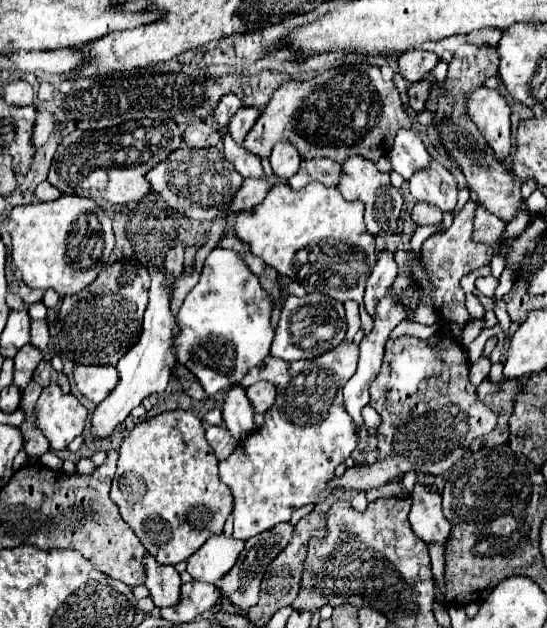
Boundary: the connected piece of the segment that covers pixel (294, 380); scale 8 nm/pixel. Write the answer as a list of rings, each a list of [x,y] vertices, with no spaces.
[[[343,340],[337,348],[317,356],[317,360],[283,362],[273,356],[267,356],[257,368],[249,370],[249,376],[245,376],[241,384],[249,388],[259,380],[267,380],[275,384],[277,398],[275,404],[265,412],[265,424],[257,428],[251,436],[247,436],[225,462],[219,462],[221,482],[225,482],[231,488],[235,498],[235,538],[247,540],[265,530],[271,530],[273,526],[287,522],[293,510],[305,504],[317,504],[325,496],[327,482],[335,476],[335,468],[343,464],[345,458],[349,458],[359,444],[359,434],[355,430],[353,418],[345,412],[341,396],[341,388],[355,374],[357,356],[359,346]]]

